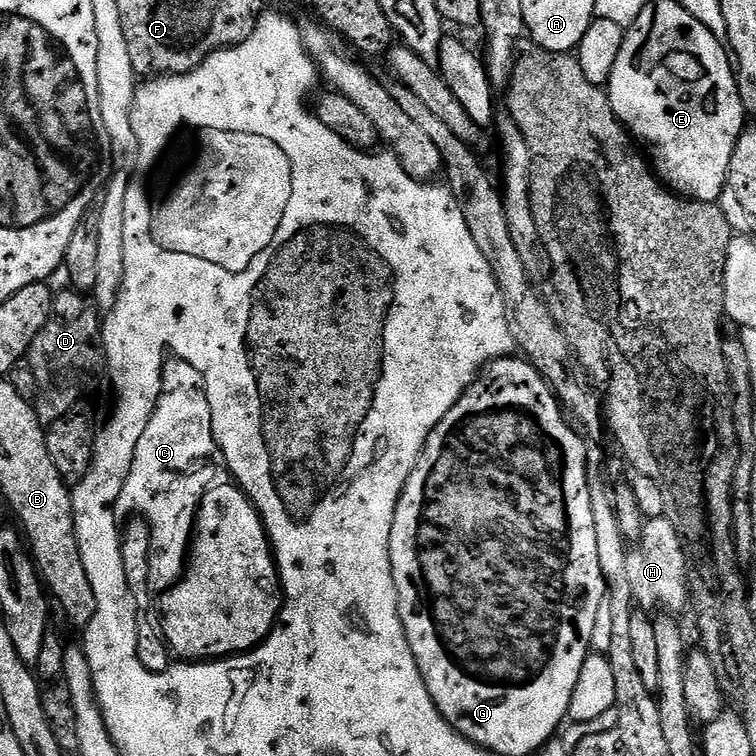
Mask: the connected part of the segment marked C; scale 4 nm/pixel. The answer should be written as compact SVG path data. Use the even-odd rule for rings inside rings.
M176 362L164 365L167 378L161 379L156 405L142 430L142 438L138 438L134 462L127 465L115 506L121 517L128 518L136 513L150 526L152 545L148 555L148 591L152 594L167 592L186 571L186 557L196 527L196 511L200 509L200 499L213 483L212 455L215 457L218 452L204 389L196 378L176 380L180 376L179 367L181 365Z

